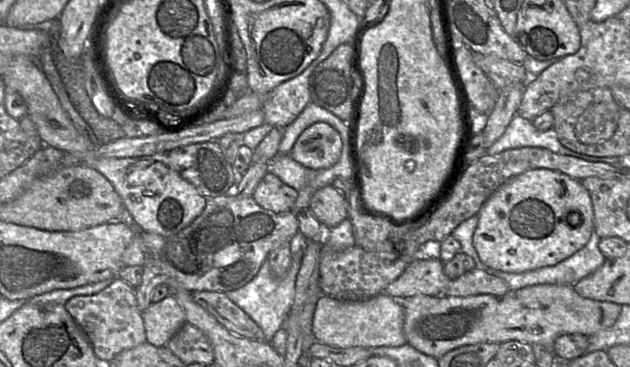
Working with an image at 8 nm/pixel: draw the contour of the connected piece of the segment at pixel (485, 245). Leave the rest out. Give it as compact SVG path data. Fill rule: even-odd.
M545 168L527 170L504 182L483 204L477 216L479 222L473 234L473 246L479 259L492 269L508 273L556 265L582 249L594 231L591 197L581 181Z

